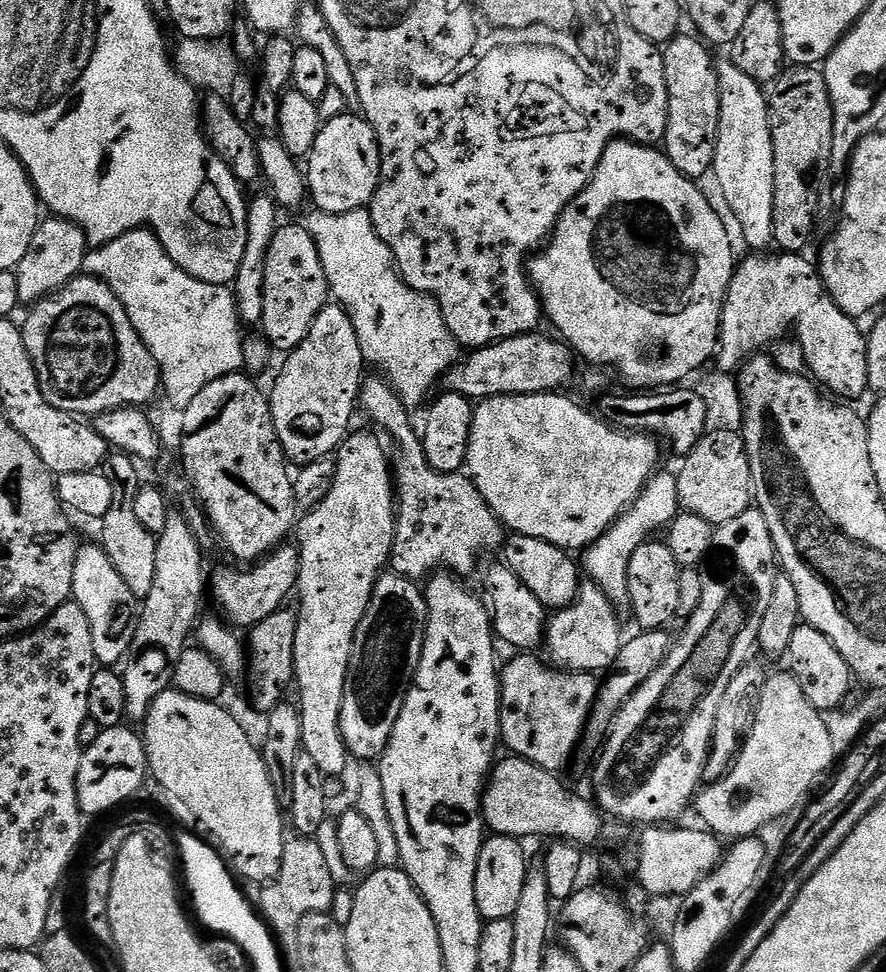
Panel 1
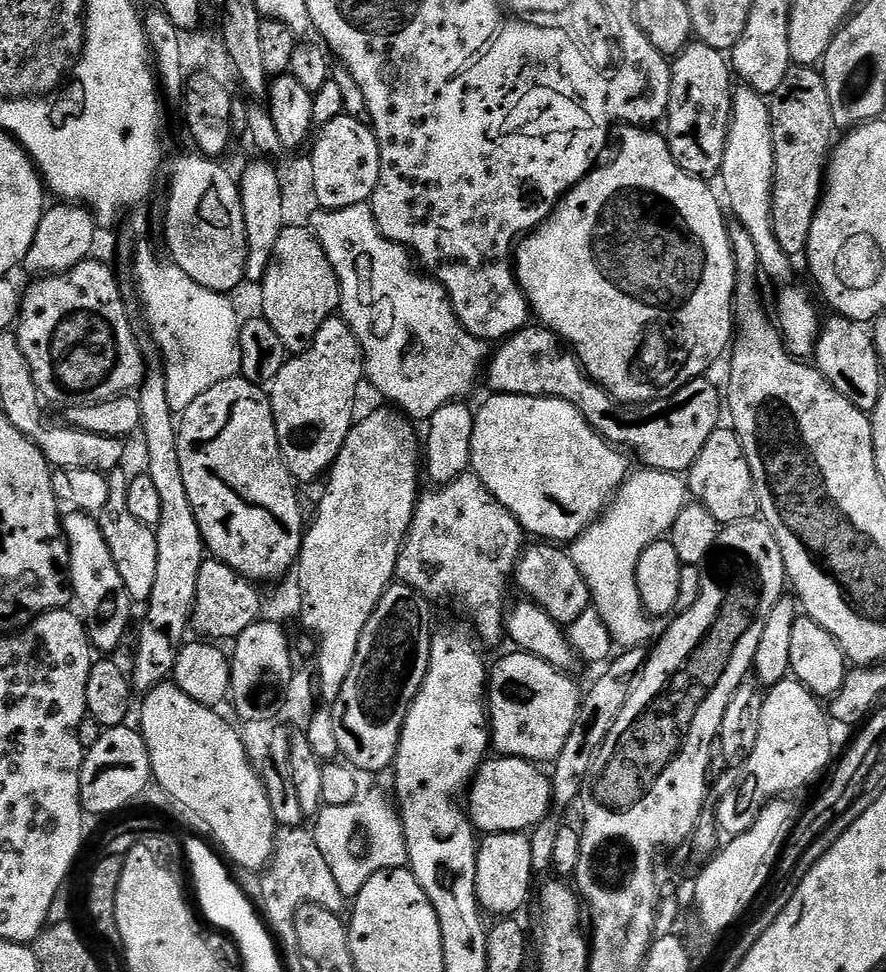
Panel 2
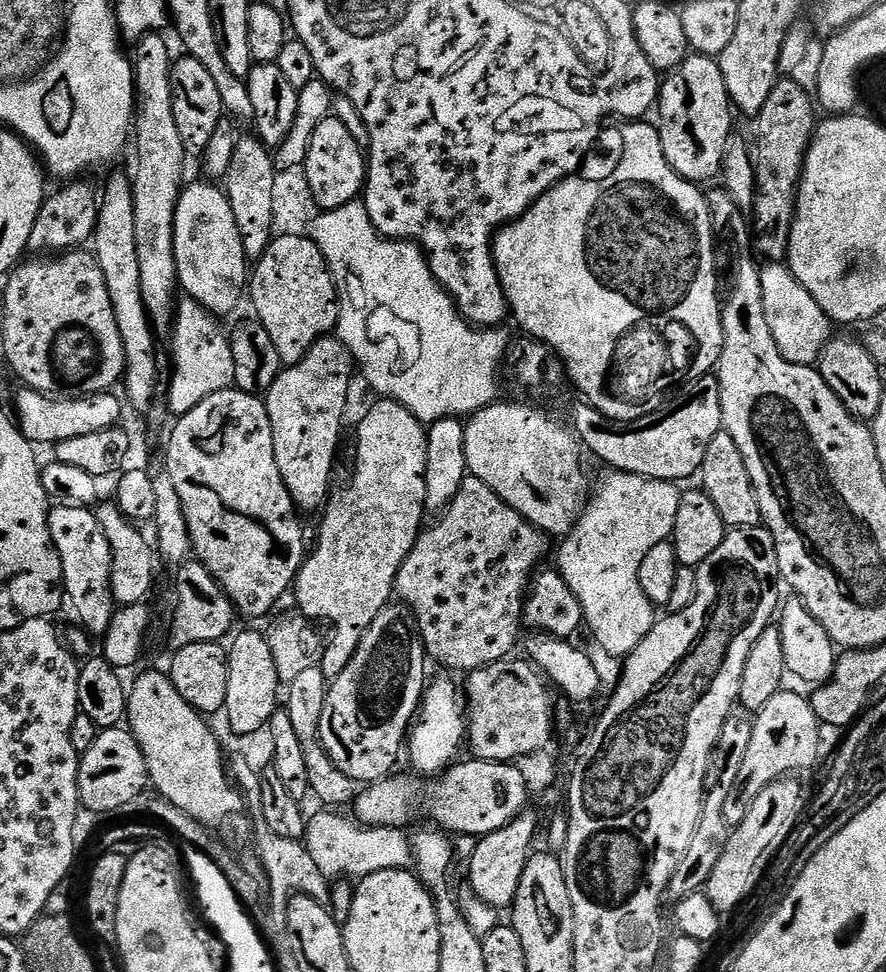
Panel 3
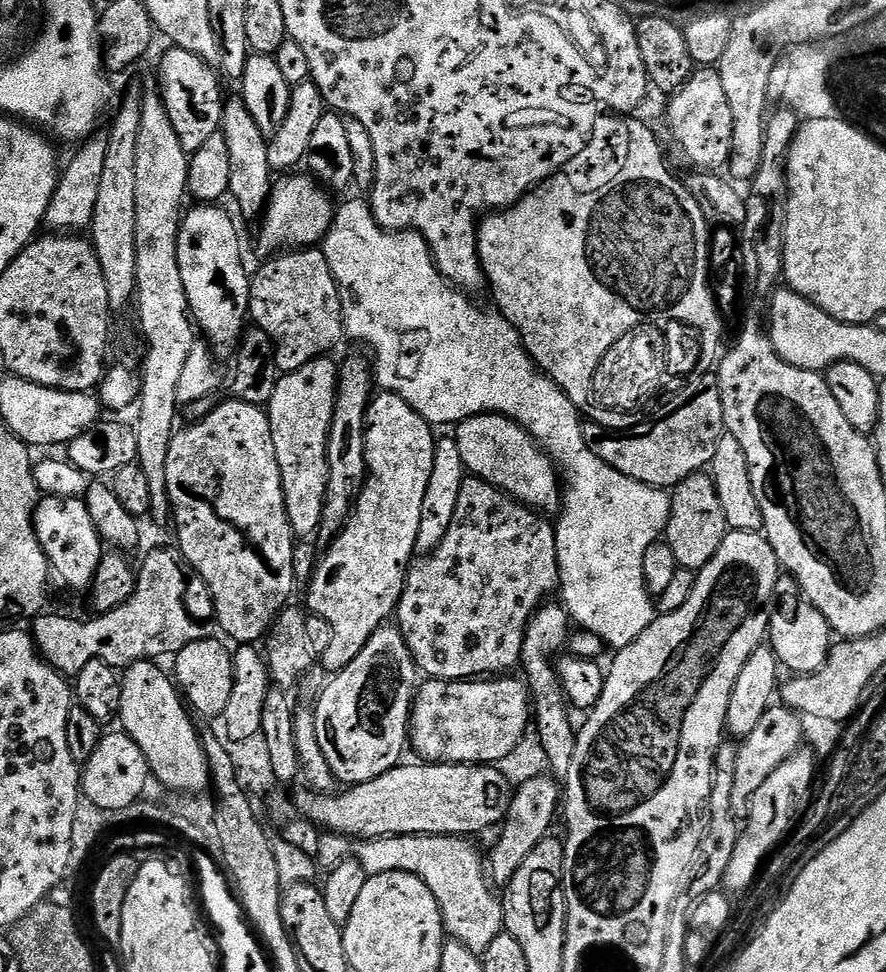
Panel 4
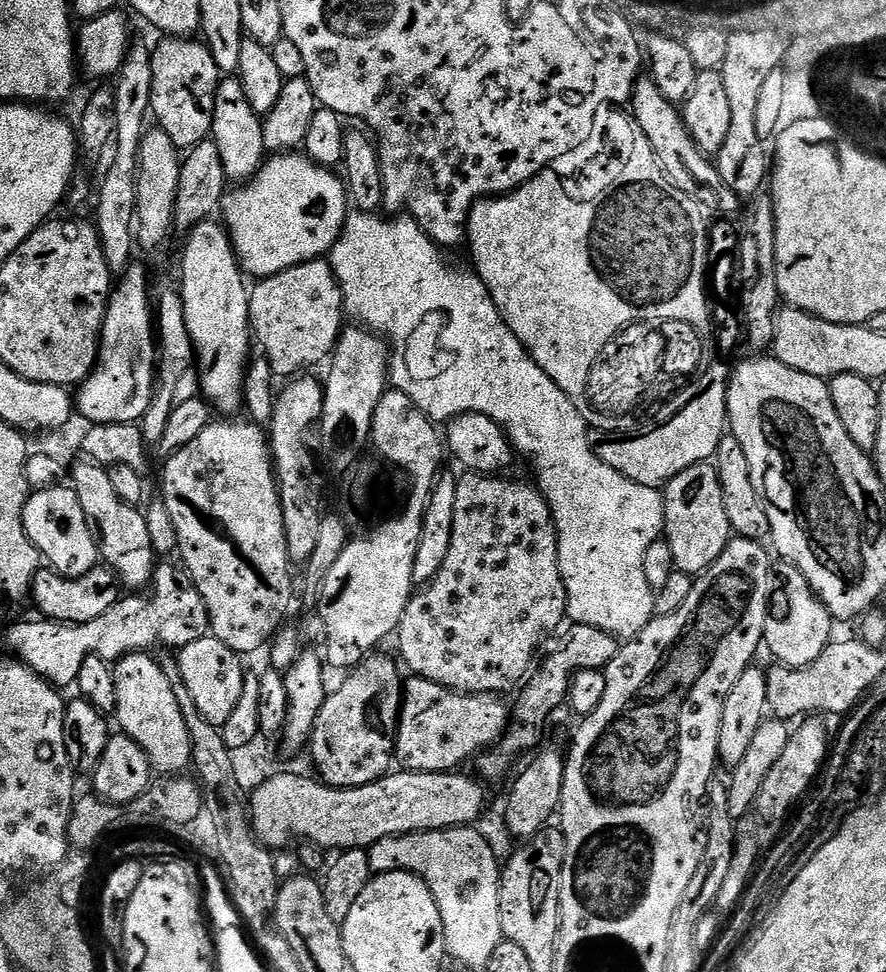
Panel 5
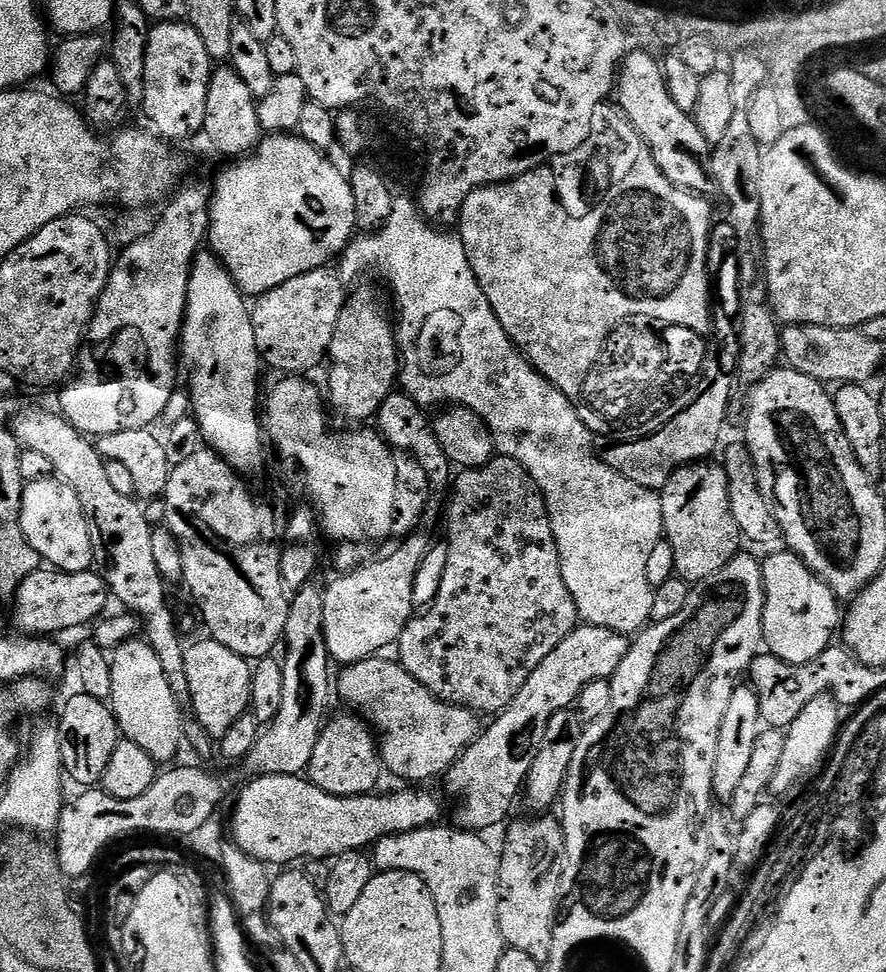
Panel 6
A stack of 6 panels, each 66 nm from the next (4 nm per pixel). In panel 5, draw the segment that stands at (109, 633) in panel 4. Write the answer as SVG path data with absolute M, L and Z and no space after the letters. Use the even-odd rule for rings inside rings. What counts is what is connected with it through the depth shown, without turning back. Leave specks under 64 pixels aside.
M160 562L155 565L155 572L150 583L149 596L147 594L125 595L106 614L98 614L85 624L70 624L59 620L24 620L21 624L12 622L7 625L8 633L4 636L4 644L9 648L11 655L20 663L25 664L30 670L34 670L43 680L57 689L64 690L67 684L75 685L79 678L79 670L82 669L82 662L91 655L96 655L107 662L121 660L122 657L130 655L132 652L148 652L155 644L165 644L168 650L179 650L190 646L190 642L198 642L198 638L209 635L208 611L206 602L202 602L202 594L192 585L191 578L183 567L168 564L172 562Z

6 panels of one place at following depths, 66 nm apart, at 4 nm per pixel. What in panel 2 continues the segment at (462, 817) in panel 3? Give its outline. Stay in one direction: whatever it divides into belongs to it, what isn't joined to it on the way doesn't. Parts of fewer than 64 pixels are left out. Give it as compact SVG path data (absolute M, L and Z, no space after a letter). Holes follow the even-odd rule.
M517 756L485 759L480 771L472 777L467 789L466 815L473 829L480 834L493 832L527 833L547 818L553 807L552 786L547 775L540 773L535 763Z

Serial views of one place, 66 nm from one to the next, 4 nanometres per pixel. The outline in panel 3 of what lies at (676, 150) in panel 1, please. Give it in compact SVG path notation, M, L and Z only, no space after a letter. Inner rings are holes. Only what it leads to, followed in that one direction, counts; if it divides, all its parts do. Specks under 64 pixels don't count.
M689 54L673 72L667 73L660 85L659 112L658 127L666 162L670 162L670 166L680 177L697 186L704 186L707 180L712 180L715 176L717 179L724 171L724 156L733 139L732 112L734 113L732 99L726 90L726 78L722 78L719 59L715 56Z

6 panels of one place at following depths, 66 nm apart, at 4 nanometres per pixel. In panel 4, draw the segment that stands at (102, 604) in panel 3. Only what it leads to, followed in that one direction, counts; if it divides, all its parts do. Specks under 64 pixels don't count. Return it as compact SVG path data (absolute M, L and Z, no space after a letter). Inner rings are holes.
M44 496L36 505L32 524L36 527L36 537L46 554L51 571L55 575L57 572L61 582L72 588L91 589L92 579L106 555L106 544L100 537L85 501L80 498Z

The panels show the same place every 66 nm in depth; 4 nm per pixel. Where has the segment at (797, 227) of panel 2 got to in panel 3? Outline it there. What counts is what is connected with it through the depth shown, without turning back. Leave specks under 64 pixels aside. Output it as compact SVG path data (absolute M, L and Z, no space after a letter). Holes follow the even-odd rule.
M793 78L781 79L766 100L766 106L758 113L760 120L756 124L756 148L754 147L754 163L756 165L756 202L750 212L754 217L754 248L761 252L768 262L784 262L788 258L790 230L796 221L796 194L800 186L800 176L804 173L804 156L812 144L812 135L816 132L818 115L812 109L813 97L809 89L803 88Z

